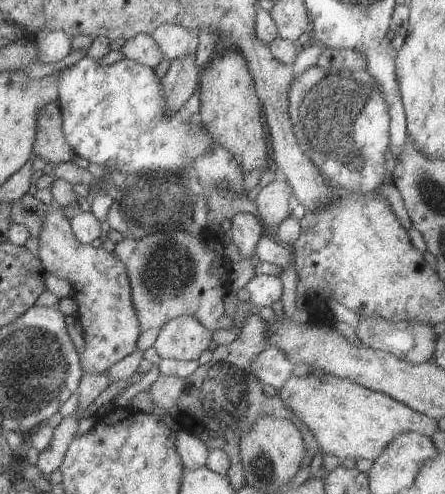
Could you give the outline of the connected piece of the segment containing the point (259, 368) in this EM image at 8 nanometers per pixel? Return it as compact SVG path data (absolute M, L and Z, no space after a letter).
M269 346L252 360L252 369L263 385L270 385L275 390L281 390L292 377L294 364L281 349Z

